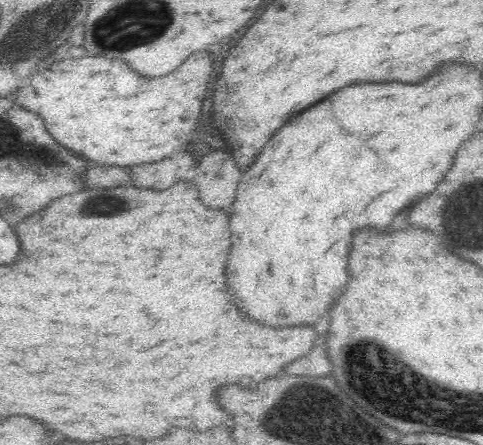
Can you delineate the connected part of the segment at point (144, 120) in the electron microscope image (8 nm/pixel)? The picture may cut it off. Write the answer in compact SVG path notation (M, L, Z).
M206 50L194 52L194 56L190 56L190 60L186 60L178 68L178 72L158 78L144 78L138 72L130 70L130 66L118 58L72 58L56 62L48 66L46 72L36 74L30 86L18 90L16 104L40 114L50 134L66 148L74 150L76 154L82 154L86 160L106 162L114 166L136 166L144 162L158 162L170 158L178 146L194 138L200 124L202 104L212 78L212 70L214 60Z

